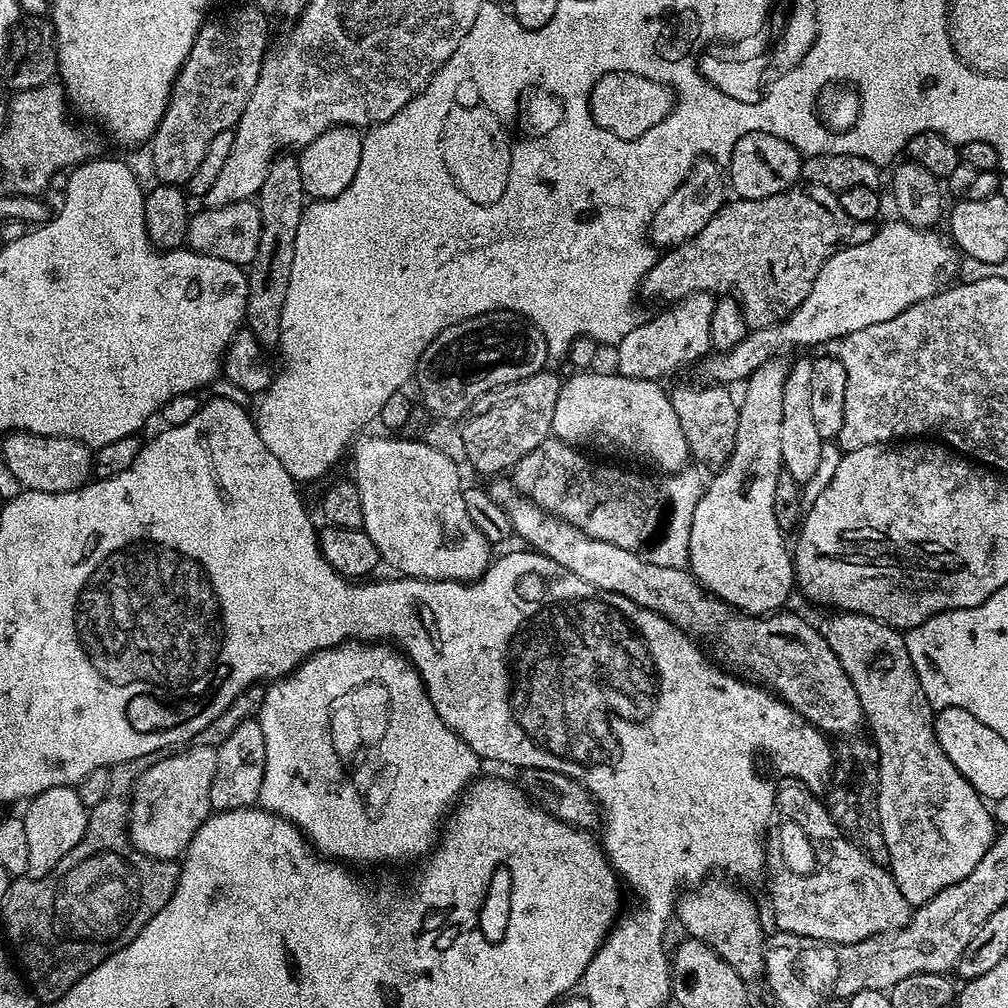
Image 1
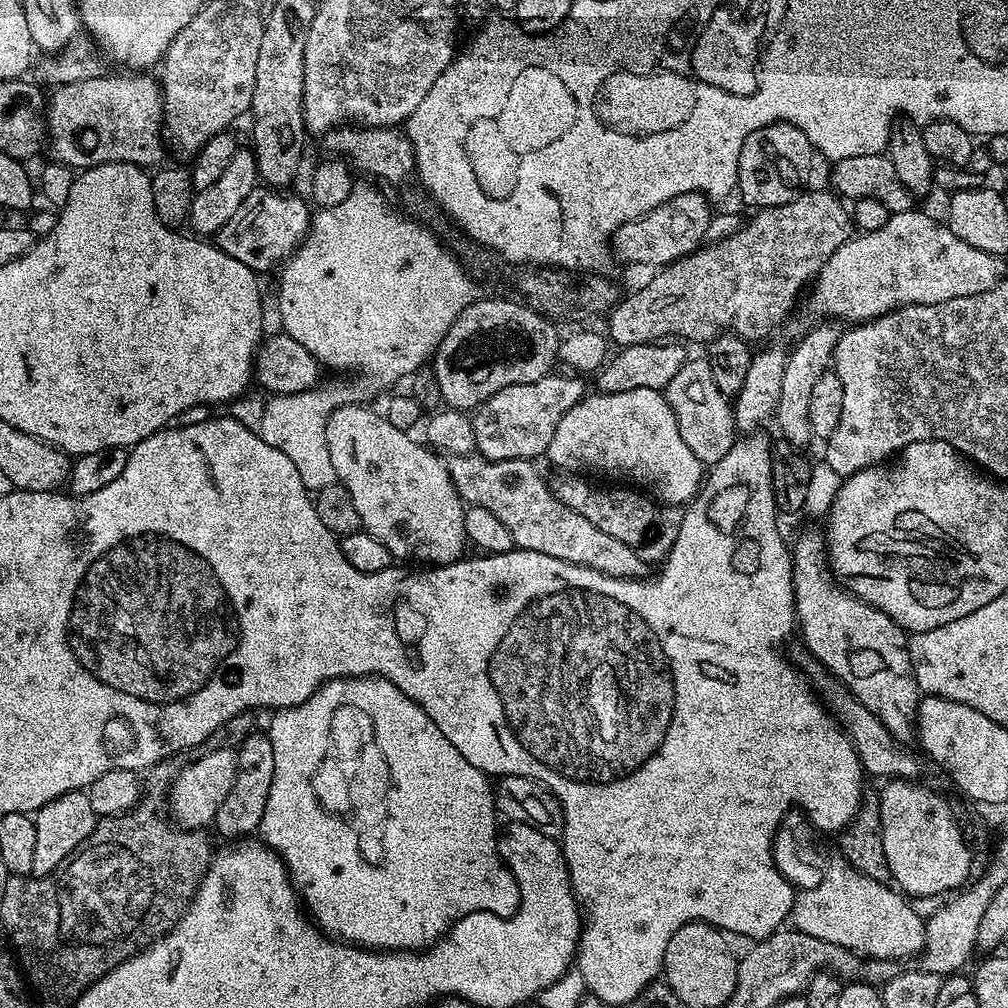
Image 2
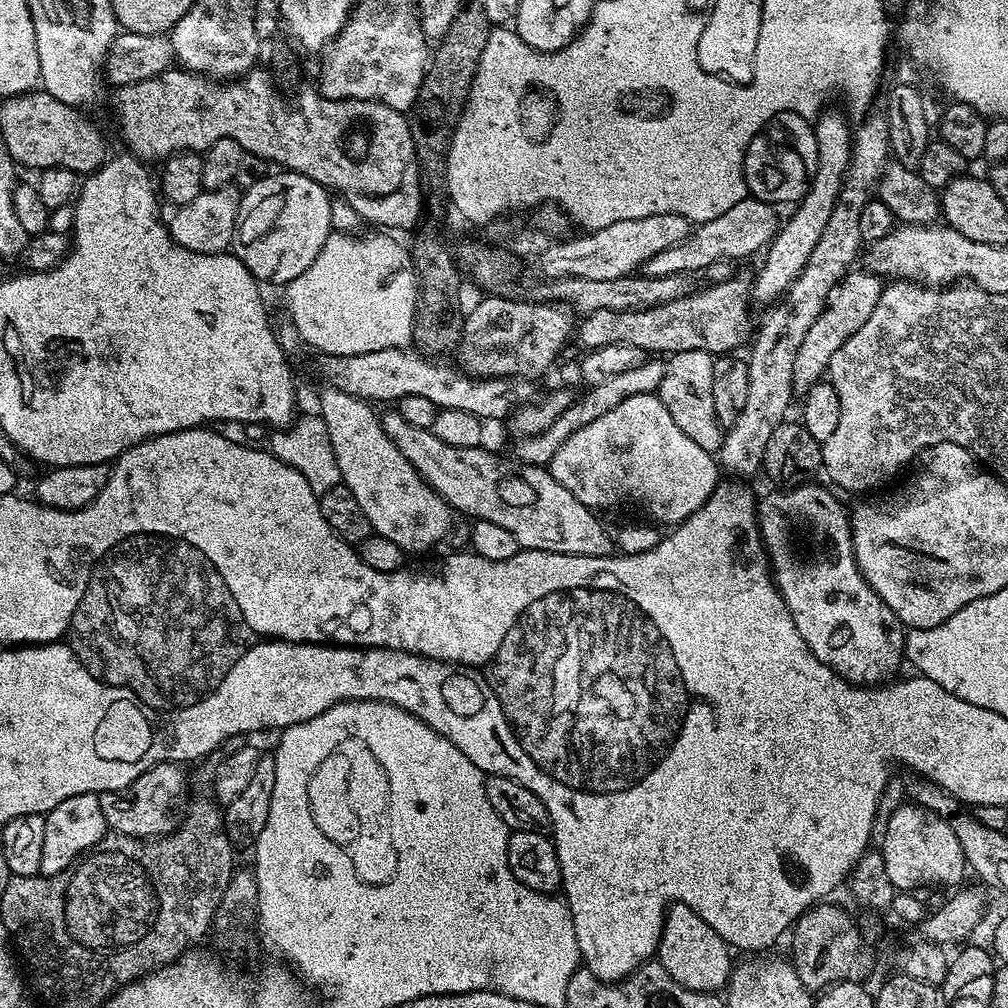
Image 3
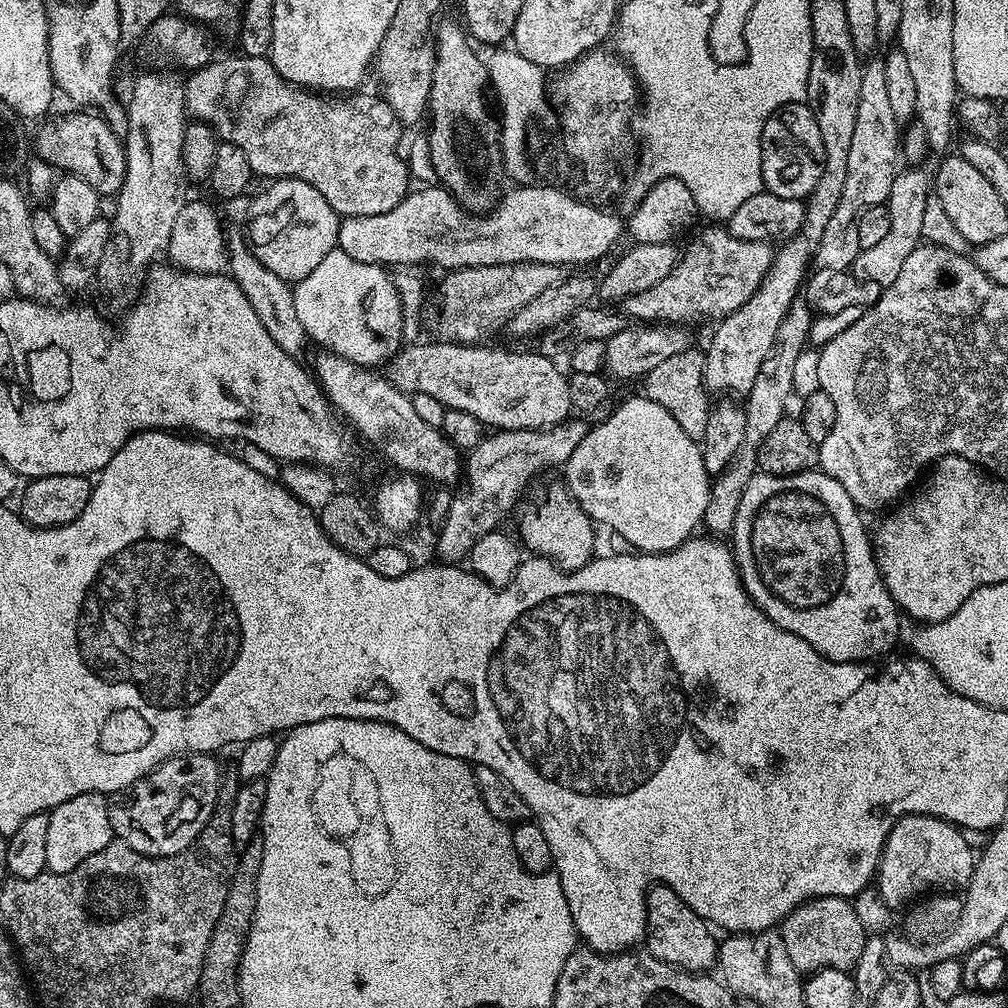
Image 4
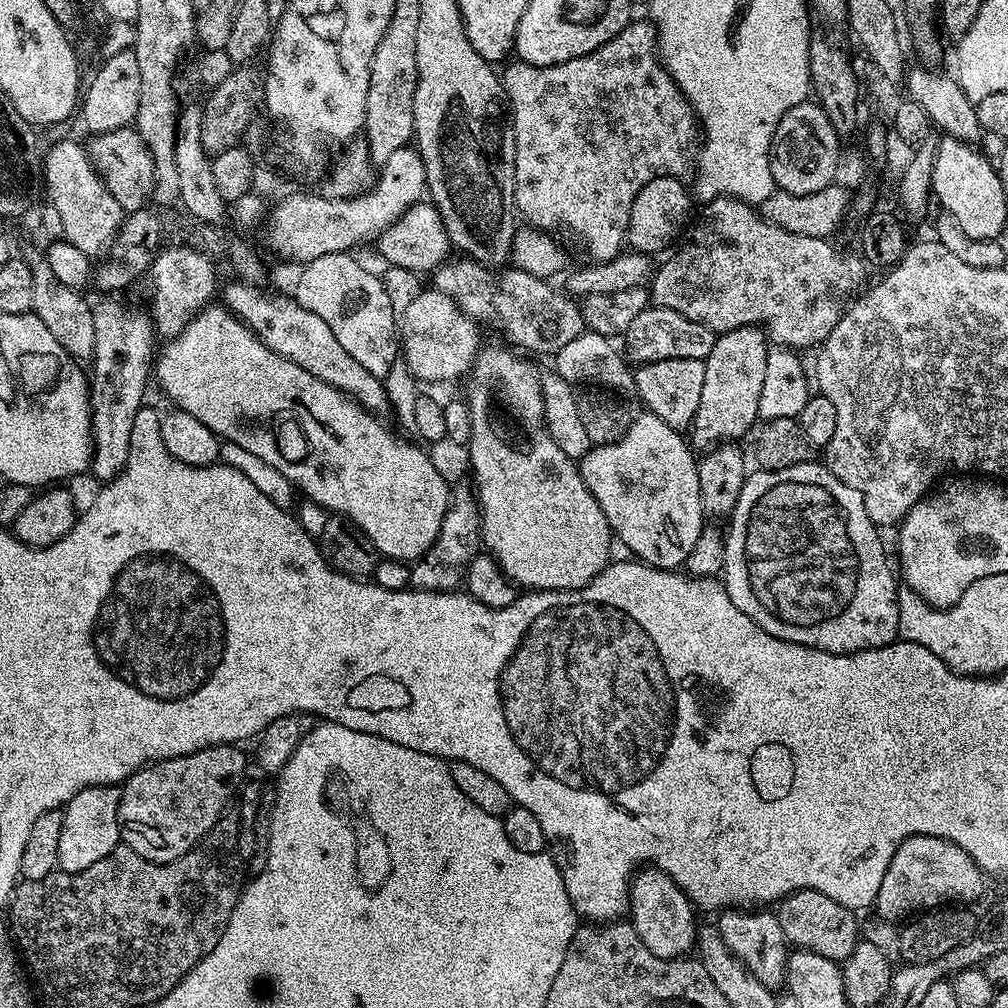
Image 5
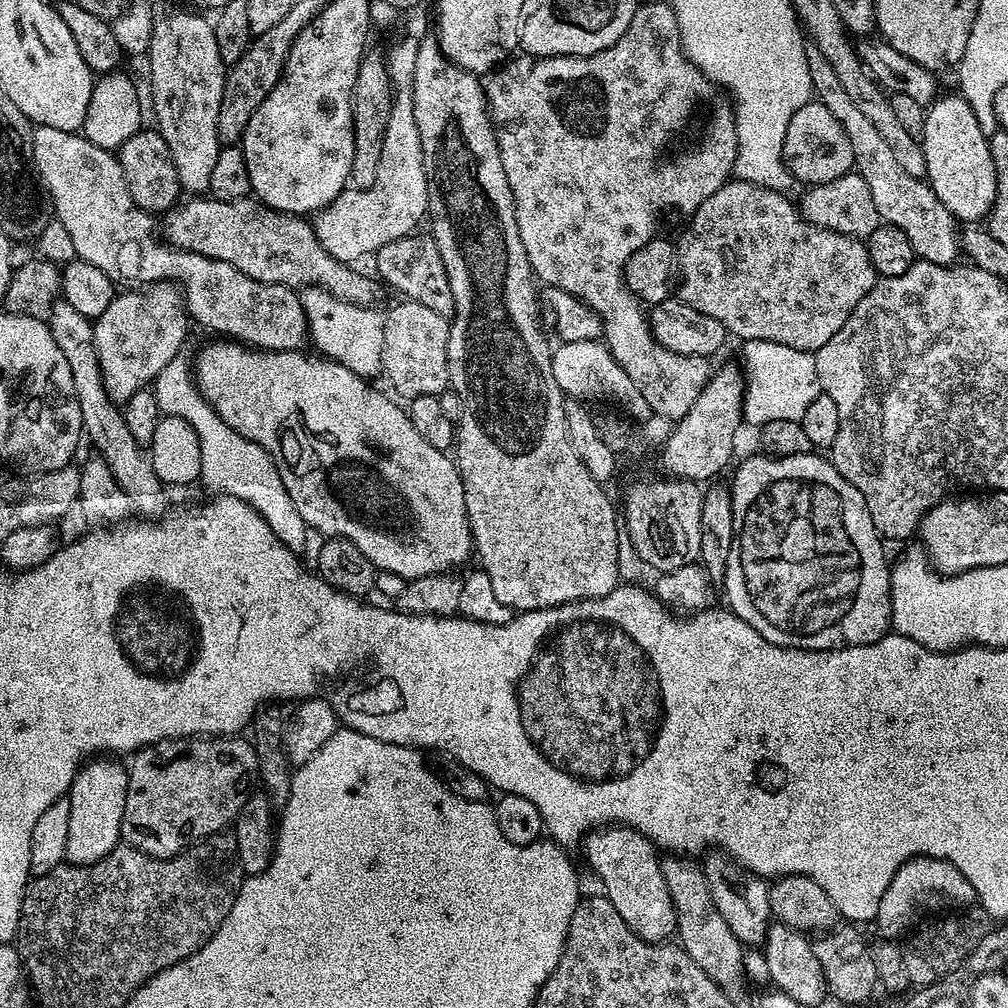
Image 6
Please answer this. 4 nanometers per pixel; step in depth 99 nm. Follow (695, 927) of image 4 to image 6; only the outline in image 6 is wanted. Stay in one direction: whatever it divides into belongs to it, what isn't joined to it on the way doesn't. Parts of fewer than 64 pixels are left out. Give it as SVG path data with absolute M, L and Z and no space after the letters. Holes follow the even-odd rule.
M604 826L584 837L582 849L594 875L600 879L603 895L622 914L622 922L634 930L647 944L663 944L673 939L676 930L676 911L662 878L661 857L652 841L634 828Z

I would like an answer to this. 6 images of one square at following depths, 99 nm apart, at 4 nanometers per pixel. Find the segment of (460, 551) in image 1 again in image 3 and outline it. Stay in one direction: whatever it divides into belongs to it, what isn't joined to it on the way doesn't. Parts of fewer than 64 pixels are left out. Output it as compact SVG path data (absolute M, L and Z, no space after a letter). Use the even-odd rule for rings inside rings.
M324 386L321 389L318 416L325 424L325 433L333 448L333 457L340 471L340 479L348 487L350 494L354 494L358 506L362 506L362 514L366 514L373 531L397 543L399 548L403 549L407 549L408 544L420 546L440 541L452 524L453 513L448 503L422 478L422 474L418 474L418 470L414 470L414 466L406 462L402 450L398 450L394 442L390 442L386 430L380 424L378 412L372 409L375 407L369 401L354 398L337 388Z

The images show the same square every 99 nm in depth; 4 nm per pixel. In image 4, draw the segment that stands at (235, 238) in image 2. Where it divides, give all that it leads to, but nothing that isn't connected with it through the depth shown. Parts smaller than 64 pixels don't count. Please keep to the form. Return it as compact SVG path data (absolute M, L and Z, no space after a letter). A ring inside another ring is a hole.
M273 179L269 184L272 185L252 200L246 243L266 270L278 274L278 278L295 282L306 278L326 254L337 251L341 217L310 182Z

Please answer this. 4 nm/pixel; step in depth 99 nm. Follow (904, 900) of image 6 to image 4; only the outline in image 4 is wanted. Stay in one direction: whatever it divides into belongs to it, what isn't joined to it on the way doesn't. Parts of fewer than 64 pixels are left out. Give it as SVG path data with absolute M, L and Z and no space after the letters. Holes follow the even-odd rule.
M903 816L890 830L880 855L880 866L874 877L880 896L889 906L897 906L896 904L902 903L903 900L911 901L913 898L931 893L933 890L963 889L972 879L972 871L977 861L974 852L972 856L972 848L964 836L967 835L955 824L933 816Z

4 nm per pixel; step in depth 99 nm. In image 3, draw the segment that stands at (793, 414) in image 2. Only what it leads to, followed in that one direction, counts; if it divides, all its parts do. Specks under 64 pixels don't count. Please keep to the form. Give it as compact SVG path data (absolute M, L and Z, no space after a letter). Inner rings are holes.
M849 270L844 279L836 285L829 296L827 304L814 318L814 326L810 326L806 338L802 338L802 346L798 346L798 355L794 357L792 391L797 397L803 398L810 386L821 383L825 379L830 358L850 338L850 334L858 334L859 328L874 314L874 306L878 306L878 298L882 291L881 277L871 270L856 272Z

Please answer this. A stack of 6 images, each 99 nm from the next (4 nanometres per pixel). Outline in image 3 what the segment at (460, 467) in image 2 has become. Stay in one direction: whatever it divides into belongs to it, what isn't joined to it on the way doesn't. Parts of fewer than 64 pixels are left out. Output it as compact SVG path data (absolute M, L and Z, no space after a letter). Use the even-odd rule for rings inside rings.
M398 410L383 413L380 416L380 424L386 430L390 442L402 450L406 457L406 462L422 474L422 478L434 489L434 491L448 503L449 509L457 513L465 512L476 520L495 522L498 526L510 530L514 538L519 542L521 549L542 550L543 552L553 552L554 554L570 554L571 556L611 556L614 552L614 536L604 529L604 524L599 520L597 513L593 509L582 506L562 482L558 482L552 477L551 471L547 467L526 464L517 466L512 464L499 464L496 456L492 452L487 452L487 447L463 448L462 446L449 446L442 442L432 432L431 428L419 428L410 426L406 418Z

